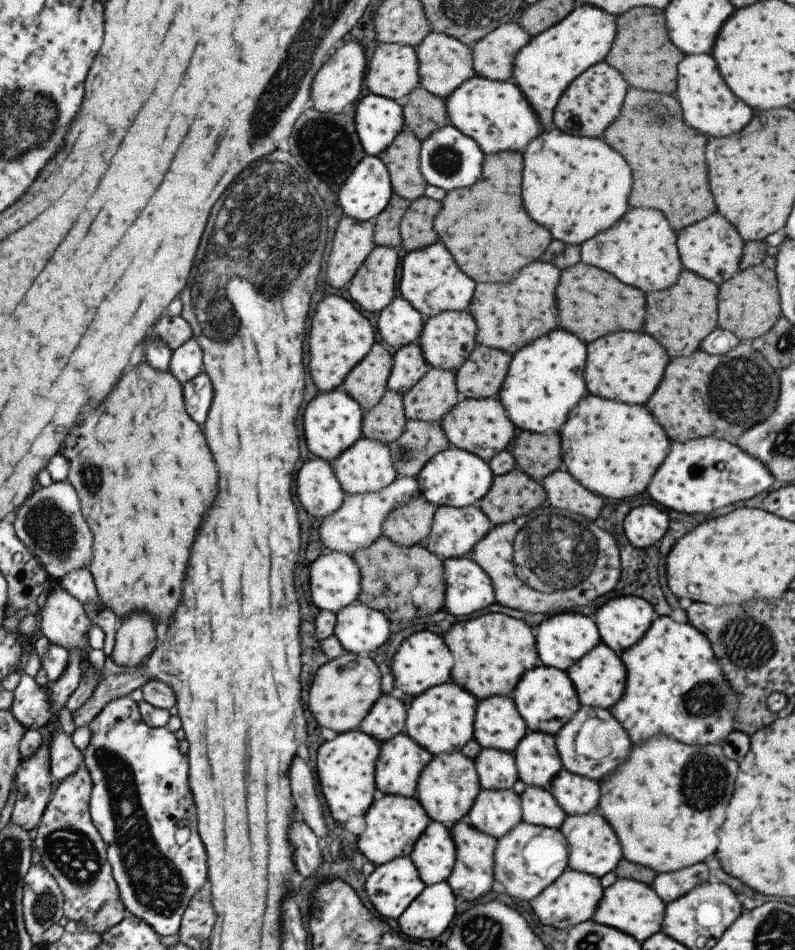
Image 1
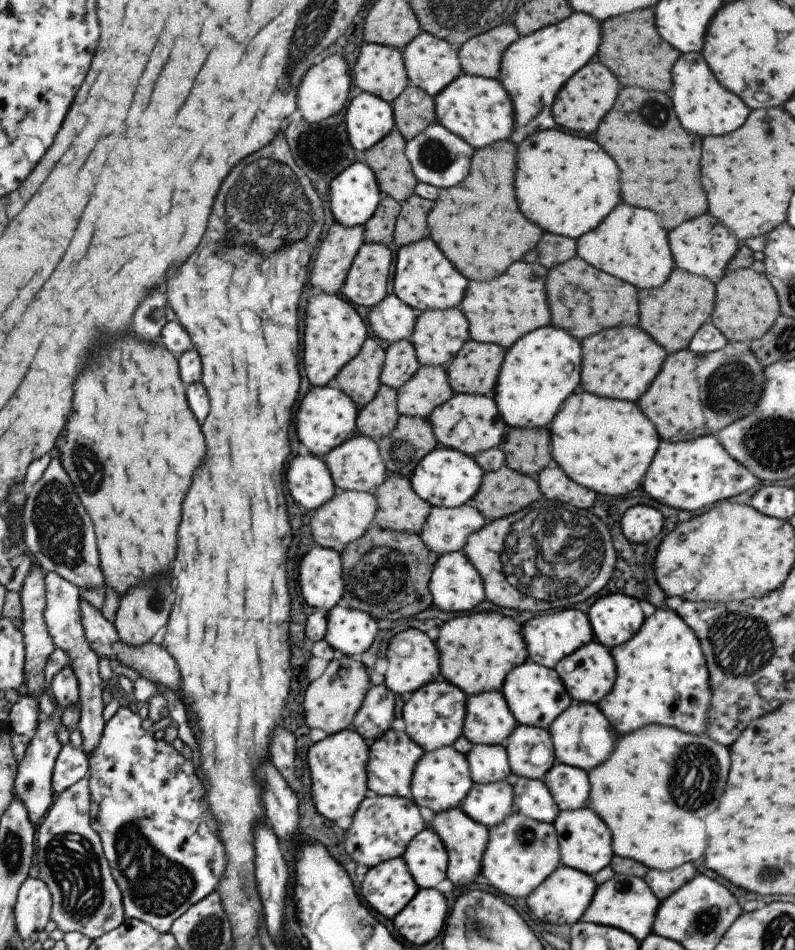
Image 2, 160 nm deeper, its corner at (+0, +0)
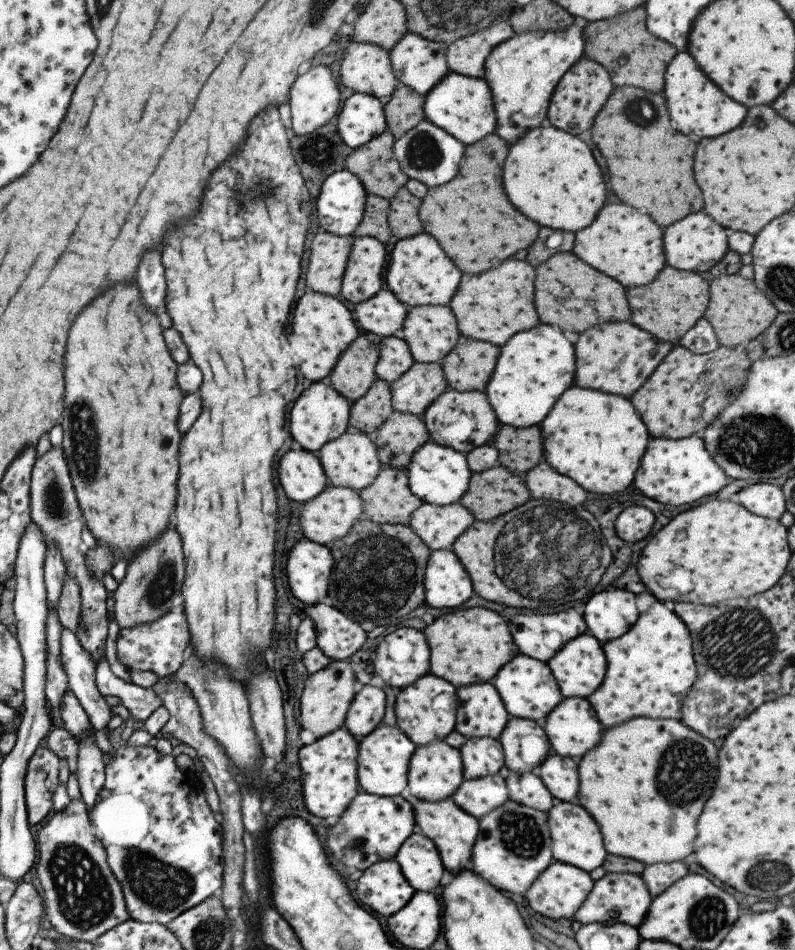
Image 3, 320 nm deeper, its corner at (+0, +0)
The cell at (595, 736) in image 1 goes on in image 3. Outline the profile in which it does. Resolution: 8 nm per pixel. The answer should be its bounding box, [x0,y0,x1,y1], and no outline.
[541,697,601,760]

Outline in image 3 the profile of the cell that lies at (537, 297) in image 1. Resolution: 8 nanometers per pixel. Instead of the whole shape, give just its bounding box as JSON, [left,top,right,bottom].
[447,260,538,346]

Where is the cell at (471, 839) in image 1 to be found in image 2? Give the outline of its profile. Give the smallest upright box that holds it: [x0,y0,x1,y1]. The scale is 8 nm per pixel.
[428,806,488,886]

